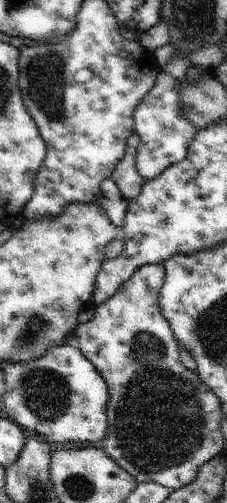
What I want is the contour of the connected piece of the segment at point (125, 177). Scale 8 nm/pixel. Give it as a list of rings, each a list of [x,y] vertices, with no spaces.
[[[133,133],[127,141],[127,148],[121,162],[118,162],[110,179],[117,184],[119,190],[128,200],[133,200],[141,194],[146,180],[139,174],[136,167],[136,156],[141,146],[141,140],[137,133]]]

